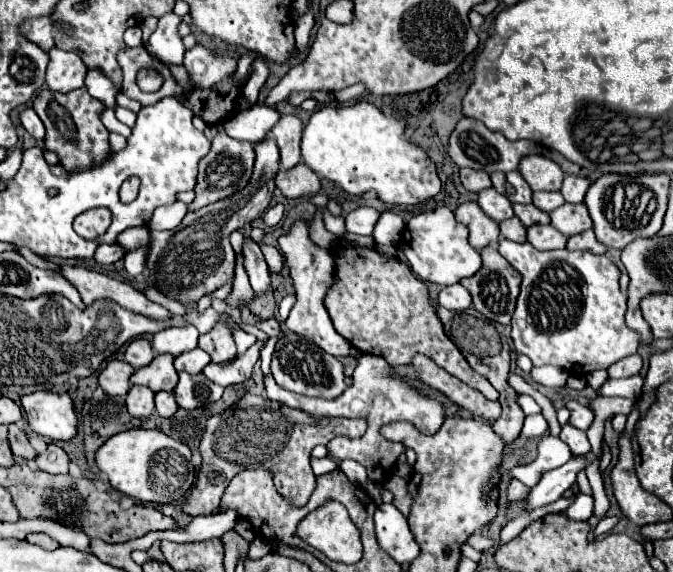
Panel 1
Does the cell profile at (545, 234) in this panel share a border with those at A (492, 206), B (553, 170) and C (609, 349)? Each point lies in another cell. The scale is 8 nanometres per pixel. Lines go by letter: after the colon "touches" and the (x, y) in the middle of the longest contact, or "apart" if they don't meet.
A: apart
B: apart
C: touches (544, 250)

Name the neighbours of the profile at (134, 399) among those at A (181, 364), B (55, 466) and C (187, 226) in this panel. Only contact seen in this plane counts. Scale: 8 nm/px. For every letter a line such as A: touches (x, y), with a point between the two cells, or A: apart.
A: apart
B: apart
C: apart

